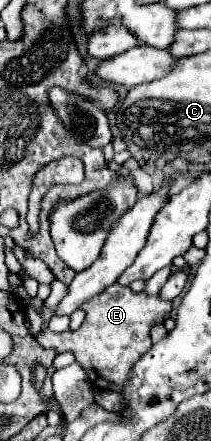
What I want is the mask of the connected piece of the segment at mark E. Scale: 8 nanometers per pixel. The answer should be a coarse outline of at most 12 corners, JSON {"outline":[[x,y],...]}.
{"outline":[[111,284],[87,300],[77,330],[48,322],[67,293],[44,302],[39,346],[71,352],[91,380],[121,390],[171,302]]}

